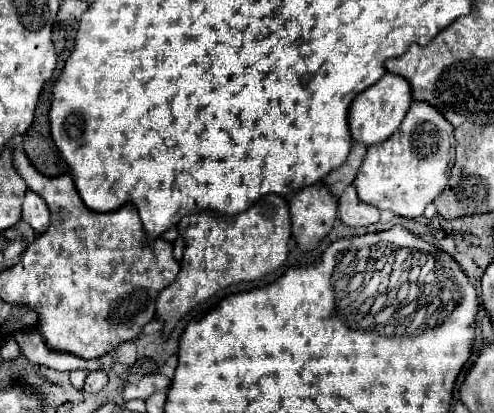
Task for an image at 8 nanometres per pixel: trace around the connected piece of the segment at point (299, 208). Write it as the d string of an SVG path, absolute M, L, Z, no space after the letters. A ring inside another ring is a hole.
M319 182L309 188L301 188L289 200L293 236L301 250L311 250L333 228L337 218L337 198L327 184Z

